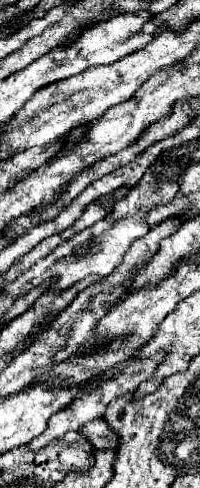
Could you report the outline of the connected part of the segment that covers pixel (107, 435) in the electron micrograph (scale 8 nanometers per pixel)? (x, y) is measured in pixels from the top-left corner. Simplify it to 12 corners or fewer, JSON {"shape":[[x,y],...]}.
{"shape":[[103,419],[81,433],[97,449],[119,447],[119,435]]}

